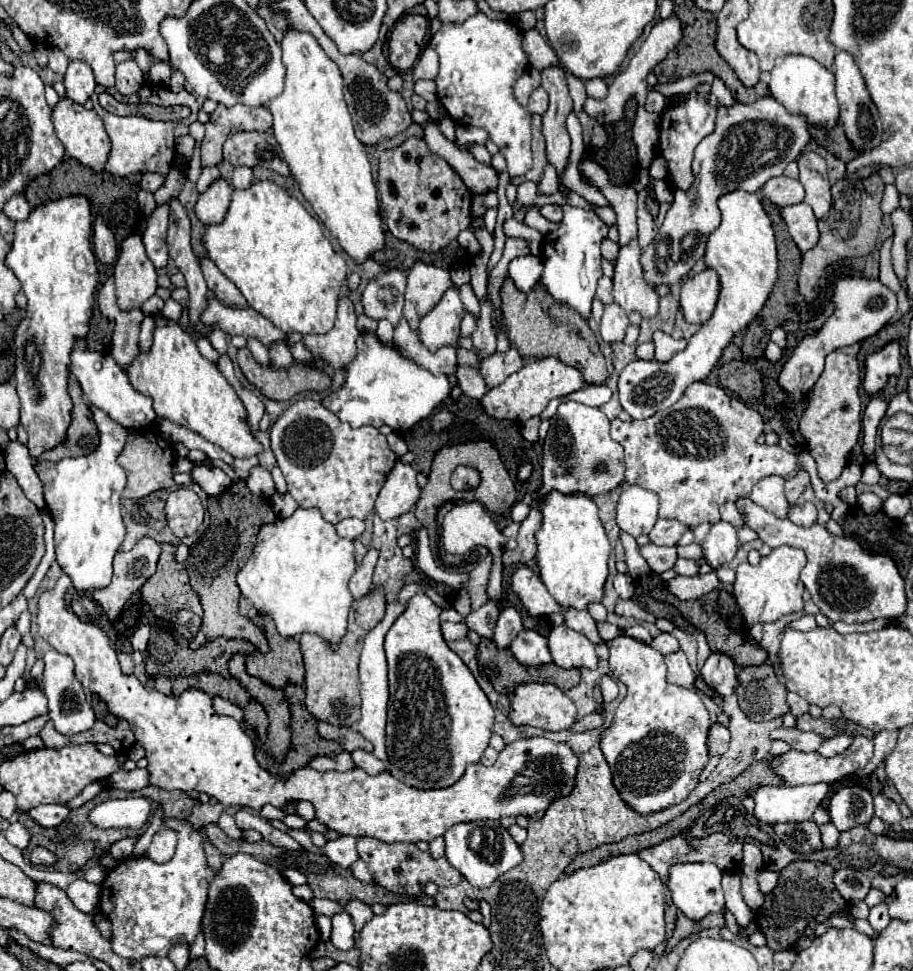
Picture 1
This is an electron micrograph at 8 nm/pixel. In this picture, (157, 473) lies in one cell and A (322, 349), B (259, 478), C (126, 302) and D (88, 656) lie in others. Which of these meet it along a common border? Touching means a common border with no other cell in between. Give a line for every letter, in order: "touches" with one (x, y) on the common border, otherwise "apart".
A: apart
B: apart
C: apart
D: apart

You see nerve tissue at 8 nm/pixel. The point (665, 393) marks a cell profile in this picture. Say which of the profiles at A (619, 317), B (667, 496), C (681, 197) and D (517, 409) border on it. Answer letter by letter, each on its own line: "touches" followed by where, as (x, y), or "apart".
A: apart
B: touches (672, 404)
C: touches (720, 213)
D: apart

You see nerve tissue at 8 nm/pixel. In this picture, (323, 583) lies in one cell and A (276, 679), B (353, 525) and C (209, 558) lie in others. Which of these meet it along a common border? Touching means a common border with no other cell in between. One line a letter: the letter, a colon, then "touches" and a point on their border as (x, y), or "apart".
A: touches (267, 616)
B: touches (342, 536)
C: touches (250, 554)

